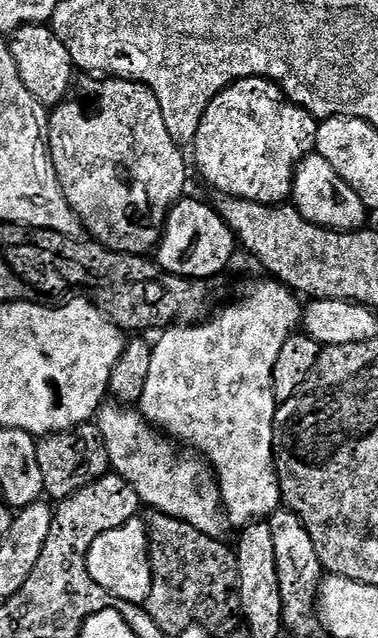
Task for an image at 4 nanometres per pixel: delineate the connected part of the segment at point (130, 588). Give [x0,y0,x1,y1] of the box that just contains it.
[88,518,152,606]

